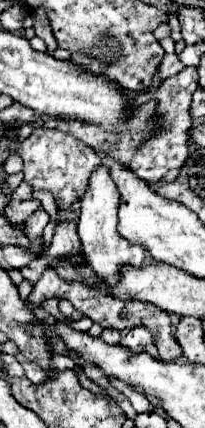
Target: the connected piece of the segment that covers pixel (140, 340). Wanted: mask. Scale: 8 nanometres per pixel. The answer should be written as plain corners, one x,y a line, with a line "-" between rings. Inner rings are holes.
143,326
141,328
133,328
127,336
121,338
121,346
125,346
129,352
133,354
139,354
139,352
147,352
151,354
155,360
159,358
157,356
157,348
153,344
153,338
149,334
149,330
145,330

